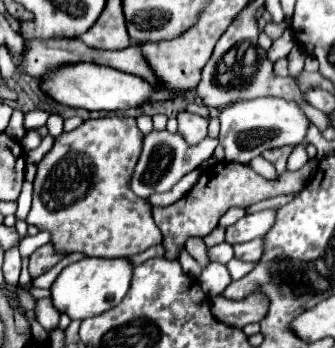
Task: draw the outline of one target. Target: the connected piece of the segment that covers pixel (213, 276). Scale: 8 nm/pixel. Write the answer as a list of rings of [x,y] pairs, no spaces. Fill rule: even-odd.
[[[210,262],[210,264],[202,270],[202,274],[200,274],[200,278],[198,278],[200,288],[202,288],[208,296],[222,294],[224,288],[226,288],[230,282],[232,282],[232,278],[230,278],[226,266],[220,264],[220,262]]]

